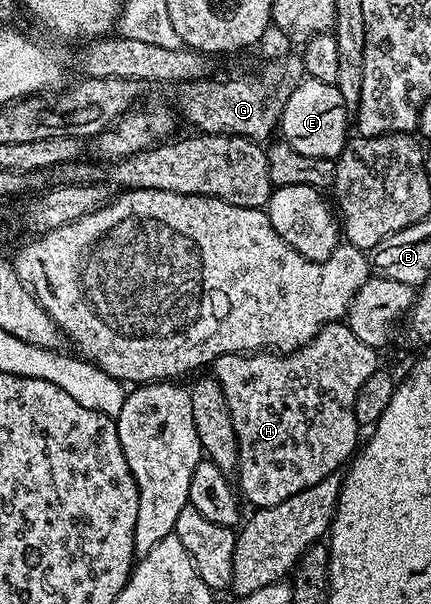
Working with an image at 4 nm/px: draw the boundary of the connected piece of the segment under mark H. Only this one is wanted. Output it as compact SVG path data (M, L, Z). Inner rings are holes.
M334 322L324 324L311 342L293 352L232 352L213 361L211 372L223 386L223 394L227 394L227 406L237 435L235 480L238 480L240 495L244 499L246 496L254 509L275 506L299 494L299 490L315 486L315 482L338 471L358 451L359 425L355 418L355 402L359 390L378 371L377 356L374 349L351 334L348 323Z

